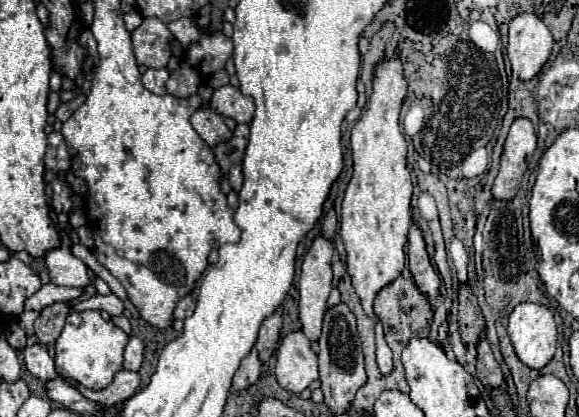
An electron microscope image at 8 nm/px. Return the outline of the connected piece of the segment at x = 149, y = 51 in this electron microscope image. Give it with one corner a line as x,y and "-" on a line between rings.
143,18
143,24
131,32
131,42
139,64
147,68
167,68
173,34
159,18

